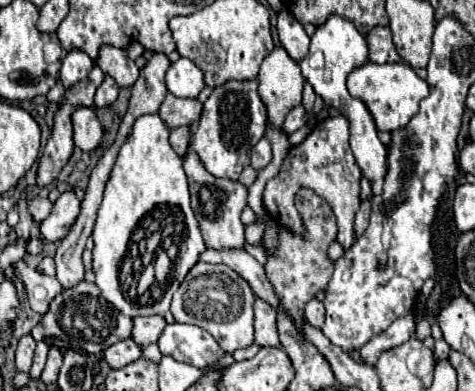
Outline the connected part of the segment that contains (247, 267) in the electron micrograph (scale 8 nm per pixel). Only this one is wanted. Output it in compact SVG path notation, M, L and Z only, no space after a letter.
M206 249L200 255L200 259L206 263L228 265L230 269L234 269L238 275L242 275L250 283L252 291L260 299L264 299L272 307L278 307L278 297L274 295L274 289L264 275L264 267L260 267L260 263L252 255L248 255L244 249Z

